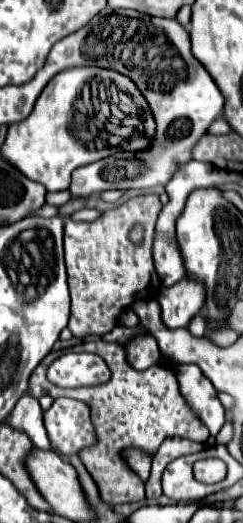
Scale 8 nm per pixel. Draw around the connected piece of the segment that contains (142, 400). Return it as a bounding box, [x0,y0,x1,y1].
[27,342,209,504]

